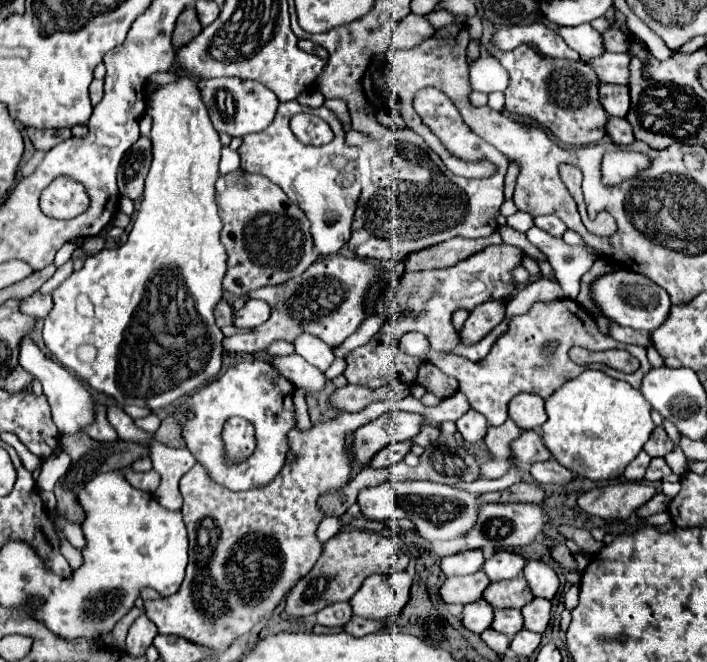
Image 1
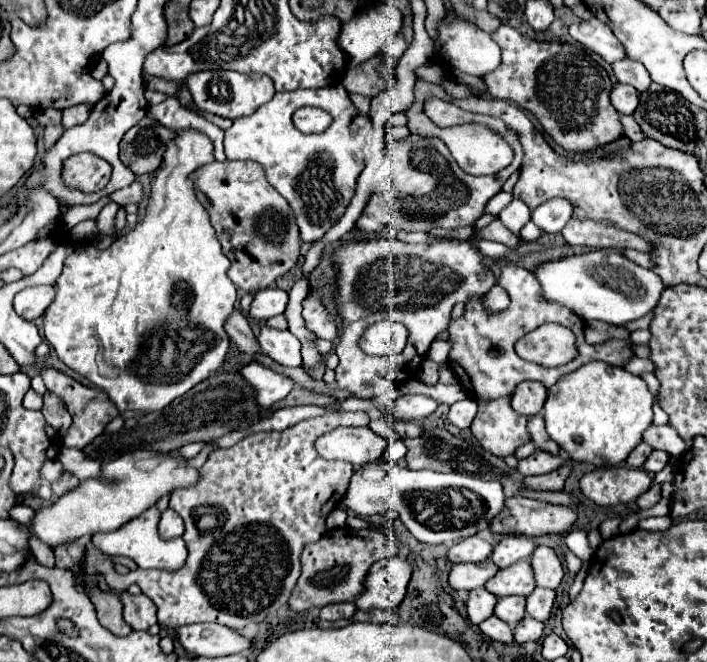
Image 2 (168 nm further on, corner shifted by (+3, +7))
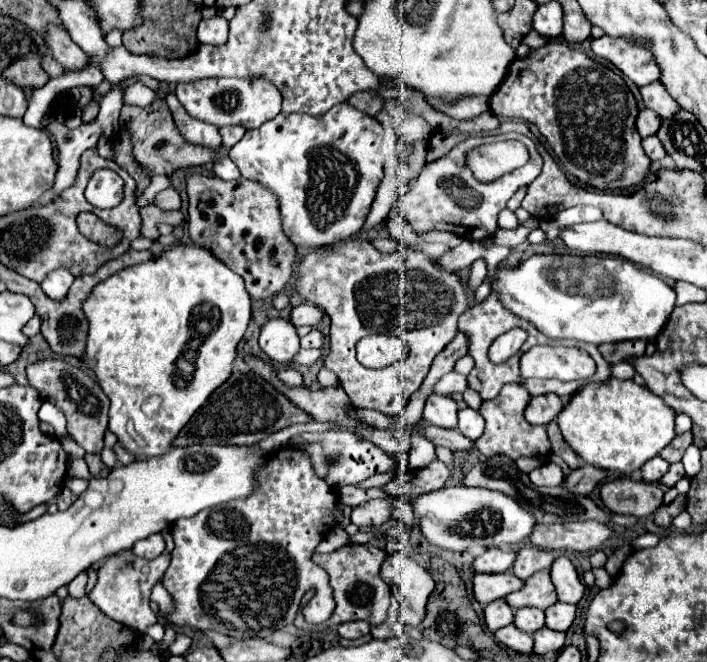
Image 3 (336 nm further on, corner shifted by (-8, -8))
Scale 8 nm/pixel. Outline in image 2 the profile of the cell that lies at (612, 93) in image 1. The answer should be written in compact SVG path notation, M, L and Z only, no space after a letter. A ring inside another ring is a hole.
M615 85L611 93L611 101L621 115L631 115L639 105L639 93L629 85Z

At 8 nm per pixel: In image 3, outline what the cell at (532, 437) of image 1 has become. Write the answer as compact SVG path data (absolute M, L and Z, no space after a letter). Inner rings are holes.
M554 420L548 424L548 438L550 438L550 444L552 444L552 454L560 456L570 466L570 470L576 470L576 468L582 466L582 460L576 456L576 452L572 452L572 448L568 448L564 444L564 438L560 436L558 424Z

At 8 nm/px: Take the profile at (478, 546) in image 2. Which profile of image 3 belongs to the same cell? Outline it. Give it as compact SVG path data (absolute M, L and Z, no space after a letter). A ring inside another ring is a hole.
M488 548L482 556L478 556L472 564L474 572L484 572L484 574L498 574L506 572L512 568L516 554L514 552L504 552L500 548Z

